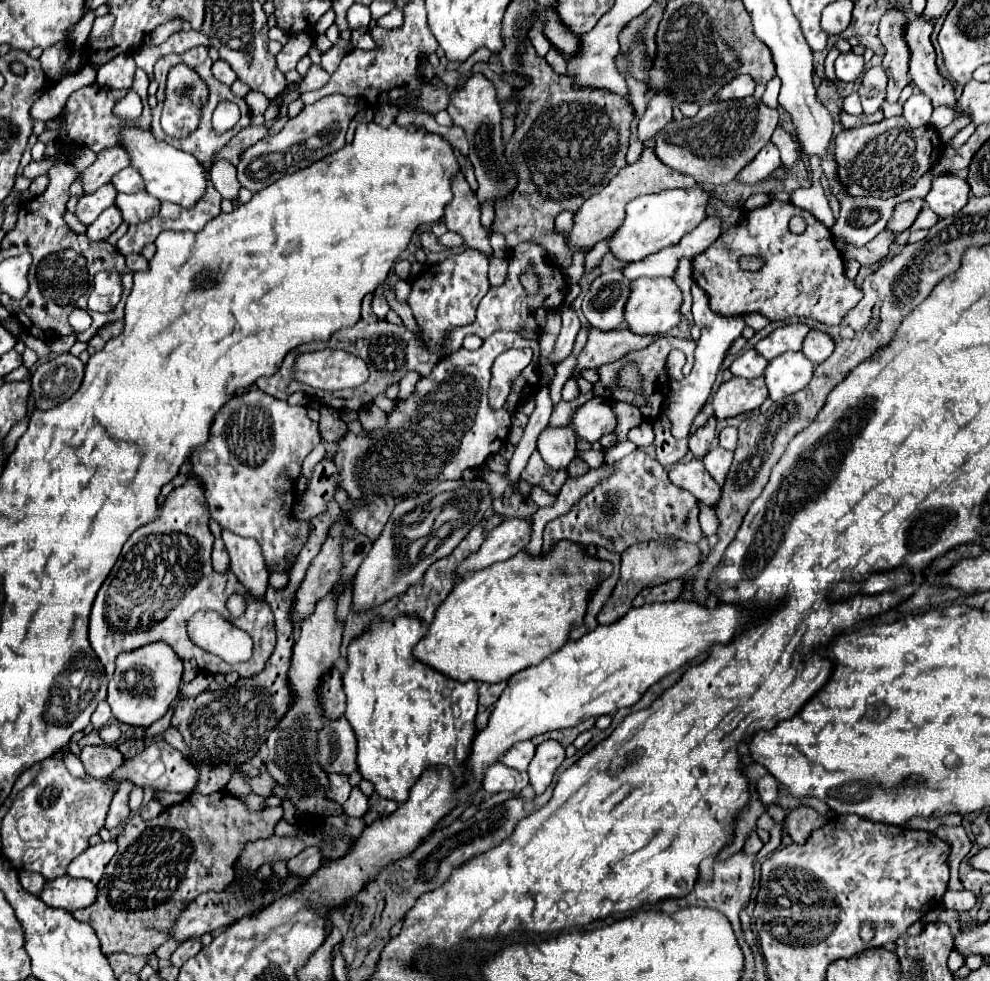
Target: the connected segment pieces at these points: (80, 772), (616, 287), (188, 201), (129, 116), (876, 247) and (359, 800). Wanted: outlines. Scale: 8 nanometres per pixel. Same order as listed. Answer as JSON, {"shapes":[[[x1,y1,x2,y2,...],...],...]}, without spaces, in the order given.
{"shapes":[[[68,752,68,754,64,756,64,764,66,764,68,772,72,772,72,776,76,776,76,778,84,778,84,776,86,776,82,762,80,762,78,756,74,756,72,752]],[[622,268,600,274,592,280,590,290,584,296,582,312,592,328,616,330,624,322,624,304,628,300,630,280]],[[126,128,120,134,120,144,128,150,132,158,132,166,140,170,146,182,146,192,156,196,158,200,180,204,182,208,192,208,206,188,208,188,208,168,202,166,190,152,180,152,178,148,158,142,152,132,144,132,140,128]],[[129,92,124,98,116,103,113,112,125,121,137,119,143,110,140,96,135,92]],[[882,230,872,242,868,242,864,248,852,248,850,244,846,244,846,250,842,252,846,262,848,260,858,260,860,264,876,264,880,262,886,254,888,254,888,246,892,242,894,234,890,230]],[[354,786,350,798,344,802,342,808,344,808,344,812,346,812,348,816,358,816,358,818,360,818,360,816,364,816,366,810,368,810,368,796,362,794,360,786]]]}

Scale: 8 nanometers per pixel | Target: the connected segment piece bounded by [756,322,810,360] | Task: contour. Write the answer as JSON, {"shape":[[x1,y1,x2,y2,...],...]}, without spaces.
{"shape":[[792,322,786,326,776,328,770,336,760,340,756,344,756,350,766,358,774,360,776,356,788,352,788,350,800,350,804,336,810,332,810,326,804,322]]}

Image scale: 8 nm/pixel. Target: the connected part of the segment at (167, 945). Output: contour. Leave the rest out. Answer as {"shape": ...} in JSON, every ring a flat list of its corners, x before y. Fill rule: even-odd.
{"shape":[[168,938,158,950,156,950,156,956,158,958,164,958,164,960,168,960,170,956,172,956,172,952,176,950,176,946,180,946,180,942,178,940,174,940,174,938]]}

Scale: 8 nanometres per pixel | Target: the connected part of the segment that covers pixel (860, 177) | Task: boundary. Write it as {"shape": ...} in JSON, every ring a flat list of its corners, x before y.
{"shape":[[902,116,886,118,878,124,842,130,836,136,836,164,840,182,850,196,892,198,912,188,920,176,932,170,944,152,944,142,932,126,908,128]]}

